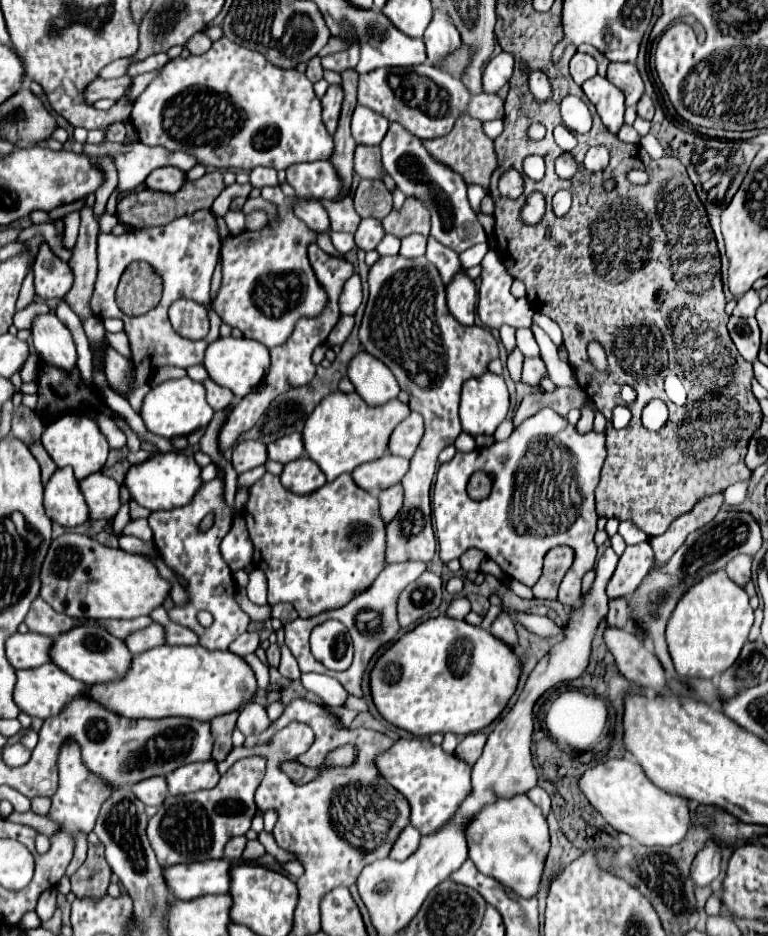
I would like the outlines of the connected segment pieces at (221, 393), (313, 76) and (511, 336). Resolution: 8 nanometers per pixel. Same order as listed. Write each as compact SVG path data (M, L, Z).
M207 378L203 384L205 384L205 390L207 390L207 402L211 404L213 410L221 410L221 408L225 408L225 406L229 406L233 402L235 396L233 396L231 390L219 386L211 378Z
M319 56L307 62L307 72L305 72L305 74L307 74L307 78L309 78L311 82L317 82L317 80L323 78L323 68L321 68L321 58L319 58Z
M501 326L499 332L501 332L501 340L503 340L507 352L511 352L511 350L515 348L515 328L511 328L511 326Z

